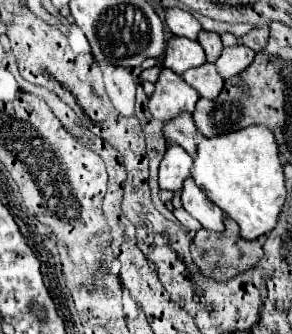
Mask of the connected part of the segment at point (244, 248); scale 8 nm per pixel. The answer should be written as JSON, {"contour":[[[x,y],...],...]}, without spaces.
{"contour":[[[230,218],[224,220],[224,232],[220,234],[214,234],[210,230],[198,230],[196,232],[196,238],[192,240],[192,246],[190,246],[190,252],[192,252],[192,258],[194,258],[194,264],[198,266],[198,270],[202,272],[202,276],[206,278],[212,278],[212,280],[218,280],[218,282],[226,282],[230,280],[232,276],[238,276],[240,272],[246,272],[248,268],[256,266],[264,252],[262,252],[262,246],[258,244],[258,240],[252,240],[252,242],[246,242],[240,238],[238,234],[238,224]]]}

